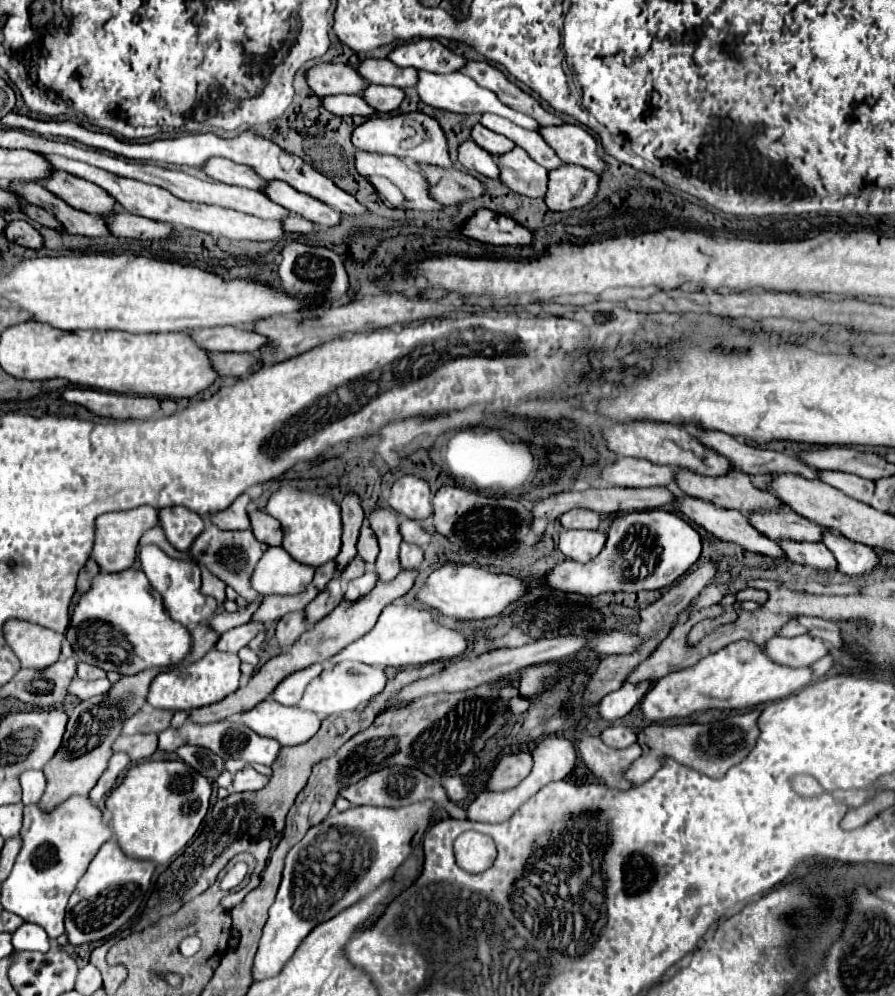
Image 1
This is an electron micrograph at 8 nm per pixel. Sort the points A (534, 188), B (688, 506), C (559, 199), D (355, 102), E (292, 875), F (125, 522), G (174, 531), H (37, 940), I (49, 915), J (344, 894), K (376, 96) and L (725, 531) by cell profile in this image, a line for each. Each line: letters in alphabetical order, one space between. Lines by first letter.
A
B L
C
D
E J
F
G
H
I
K

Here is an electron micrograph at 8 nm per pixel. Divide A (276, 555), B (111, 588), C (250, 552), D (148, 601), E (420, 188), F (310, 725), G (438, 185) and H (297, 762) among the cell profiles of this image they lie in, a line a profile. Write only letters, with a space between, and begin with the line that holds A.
A
B D
C
E
F
G
H

